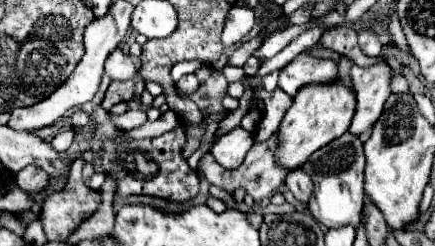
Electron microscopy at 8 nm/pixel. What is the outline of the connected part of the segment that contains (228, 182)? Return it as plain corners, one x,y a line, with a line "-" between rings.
272,135
268,141
252,145
252,149
248,151
248,155
246,155
246,159
244,159
244,163
242,163
240,169
228,171
228,169
220,167
220,165
214,161
214,157
212,157
210,153
200,159
200,169
202,169
204,177
208,179
208,183
212,183
212,185
216,185
216,187
222,187
222,189
226,189
228,193
234,193
234,189
244,187
246,193
248,193
254,201
268,199
268,197
274,195
274,191
278,191
278,189
284,185
284,179
286,179
286,175
288,175
288,171
282,169
282,167
278,167
276,161
274,161
276,141
278,141
276,135

